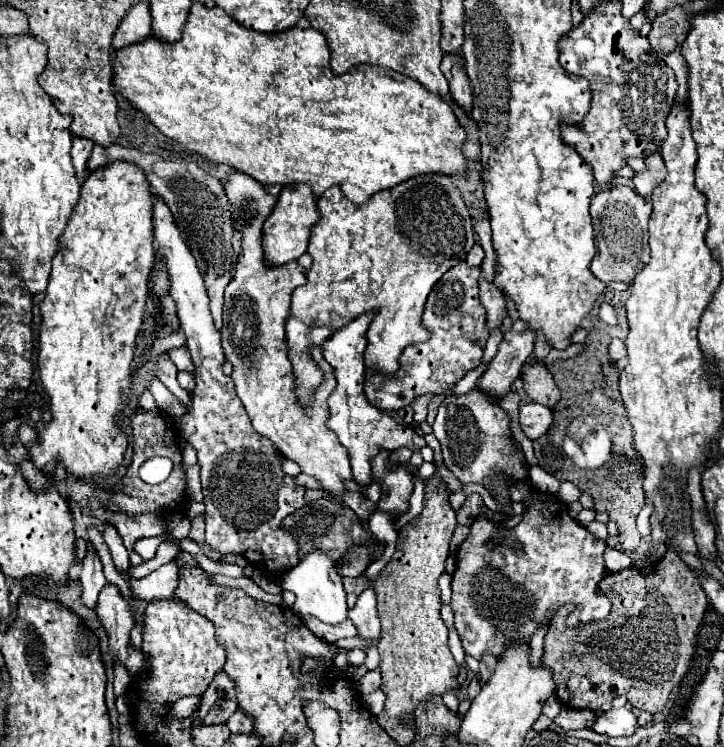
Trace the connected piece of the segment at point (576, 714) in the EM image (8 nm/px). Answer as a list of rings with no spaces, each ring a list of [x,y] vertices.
[[[562,709],[560,715],[554,719],[554,723],[562,729],[572,729],[572,731],[578,731],[578,729],[590,729],[588,725],[592,723],[592,719],[596,717],[596,713],[592,711],[576,711],[576,709]]]

